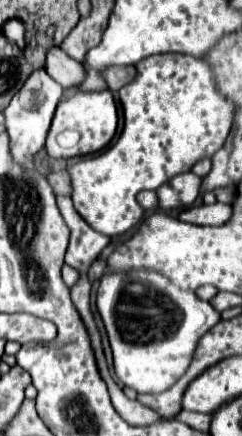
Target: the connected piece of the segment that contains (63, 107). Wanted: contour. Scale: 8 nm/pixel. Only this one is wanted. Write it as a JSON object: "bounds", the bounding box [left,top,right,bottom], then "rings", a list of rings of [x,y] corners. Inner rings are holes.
{"bounds":[46,91,118,159],"rings":[[[76,91],[74,95],[58,103],[52,127],[46,137],[46,151],[54,159],[70,159],[78,155],[96,153],[112,141],[112,137],[116,135],[116,125],[118,125],[118,113],[110,91],[94,91],[94,93]]]}

